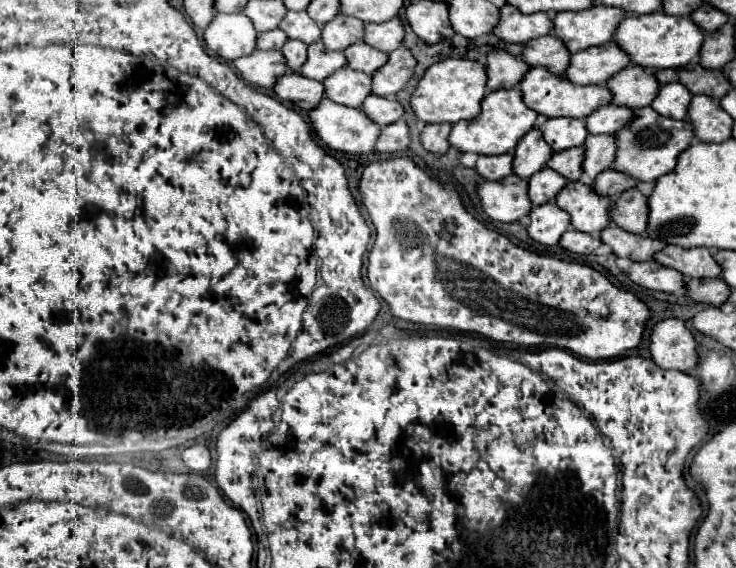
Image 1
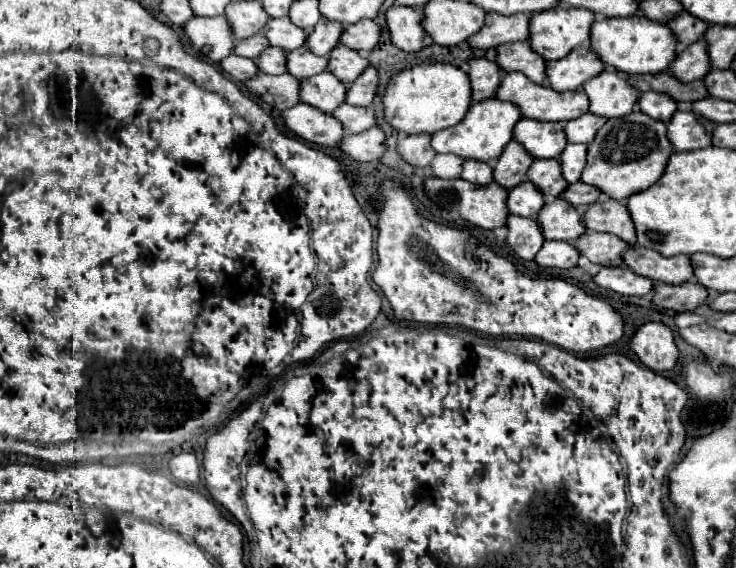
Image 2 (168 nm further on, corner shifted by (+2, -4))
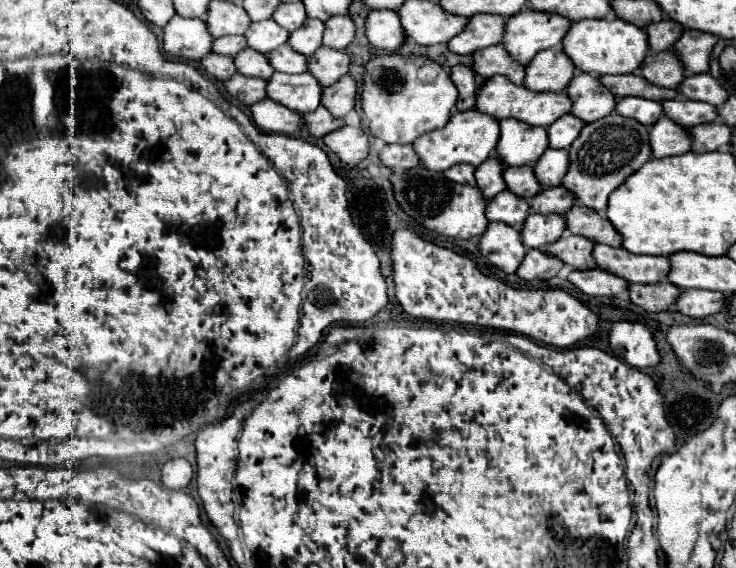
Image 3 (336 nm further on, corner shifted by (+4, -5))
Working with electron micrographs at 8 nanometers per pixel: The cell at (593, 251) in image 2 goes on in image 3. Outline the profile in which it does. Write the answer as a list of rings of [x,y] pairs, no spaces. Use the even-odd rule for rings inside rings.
[[[564,235],[558,241],[550,243],[550,247],[544,249],[544,253],[554,255],[566,265],[572,265],[574,269],[594,269],[596,261],[592,257],[594,243],[590,239],[582,239],[576,235]]]

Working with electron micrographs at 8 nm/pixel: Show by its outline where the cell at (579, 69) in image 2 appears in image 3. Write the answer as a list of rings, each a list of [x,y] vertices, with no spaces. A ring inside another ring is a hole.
[[[558,45],[534,55],[532,63],[526,65],[524,85],[530,91],[564,91],[572,77],[574,65]]]

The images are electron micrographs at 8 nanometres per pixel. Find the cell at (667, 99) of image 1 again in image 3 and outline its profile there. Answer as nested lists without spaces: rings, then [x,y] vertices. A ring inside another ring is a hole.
[[[626,97],[626,99],[616,101],[616,113],[628,119],[638,119],[638,123],[650,127],[662,115],[662,107],[658,101],[652,101],[652,99]]]

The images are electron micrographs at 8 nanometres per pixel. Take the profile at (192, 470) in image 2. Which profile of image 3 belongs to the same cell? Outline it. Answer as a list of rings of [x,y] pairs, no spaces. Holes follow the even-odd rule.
[[[178,457],[178,459],[170,459],[164,463],[162,467],[162,485],[166,489],[184,489],[190,479],[192,479],[192,467],[186,459]]]

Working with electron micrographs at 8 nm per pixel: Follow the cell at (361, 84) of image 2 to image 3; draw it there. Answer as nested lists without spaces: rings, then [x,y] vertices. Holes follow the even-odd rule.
[[[344,75],[338,83],[322,91],[322,105],[338,119],[344,119],[344,115],[354,109],[354,99],[356,99],[356,81],[350,75]]]

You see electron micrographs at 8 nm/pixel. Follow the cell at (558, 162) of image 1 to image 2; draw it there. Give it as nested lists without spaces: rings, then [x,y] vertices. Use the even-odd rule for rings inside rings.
[[[536,160],[528,170],[528,180],[532,180],[544,194],[560,196],[568,188],[568,182],[564,182],[564,176],[560,174],[560,160]]]

